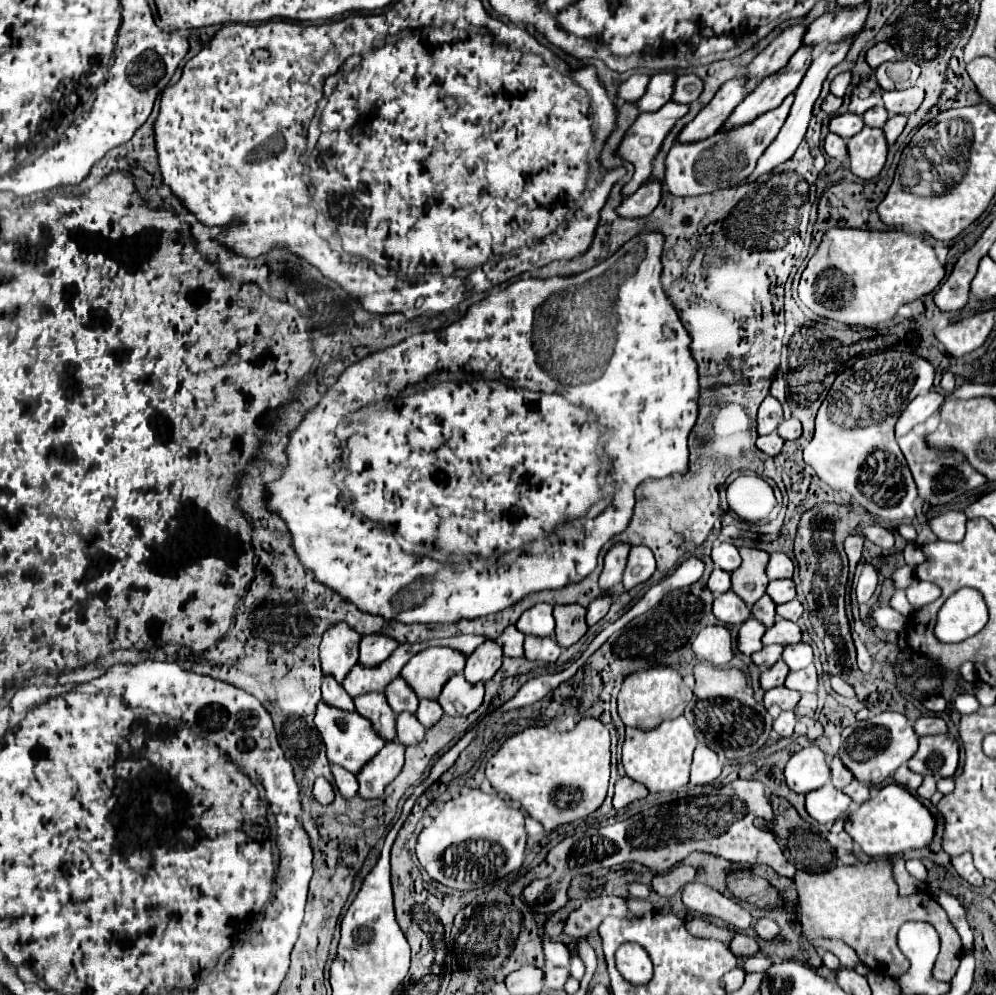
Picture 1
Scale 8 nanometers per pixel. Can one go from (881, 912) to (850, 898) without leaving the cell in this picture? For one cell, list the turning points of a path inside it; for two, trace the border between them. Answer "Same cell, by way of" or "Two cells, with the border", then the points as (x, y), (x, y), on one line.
Same cell, by way of (865, 907)

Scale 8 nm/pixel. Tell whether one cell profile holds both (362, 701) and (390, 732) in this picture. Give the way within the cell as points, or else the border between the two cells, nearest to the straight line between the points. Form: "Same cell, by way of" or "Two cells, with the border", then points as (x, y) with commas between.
Same cell, by way of (389, 713)

